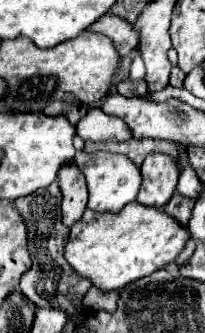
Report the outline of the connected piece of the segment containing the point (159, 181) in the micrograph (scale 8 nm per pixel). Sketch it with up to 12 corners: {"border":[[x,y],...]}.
{"border":[[150,154],[142,166],[138,202],[164,206],[180,166],[168,154]]}

